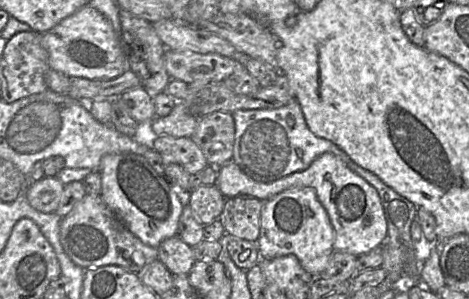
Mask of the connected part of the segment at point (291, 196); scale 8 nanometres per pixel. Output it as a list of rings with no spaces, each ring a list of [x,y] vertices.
[[[311,187],[291,188],[264,201],[257,246],[260,259],[295,255],[305,271],[314,278],[323,273],[334,253],[335,232],[327,211]]]

